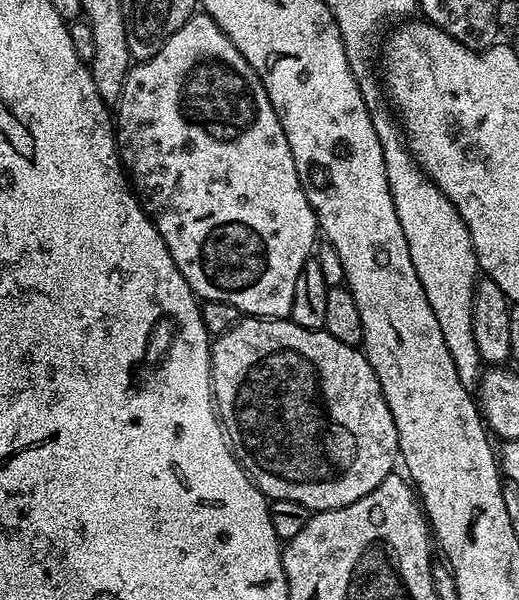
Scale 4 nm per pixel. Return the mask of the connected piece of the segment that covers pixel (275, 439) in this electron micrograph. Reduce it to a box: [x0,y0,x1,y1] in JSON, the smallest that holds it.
[212,318,400,512]

